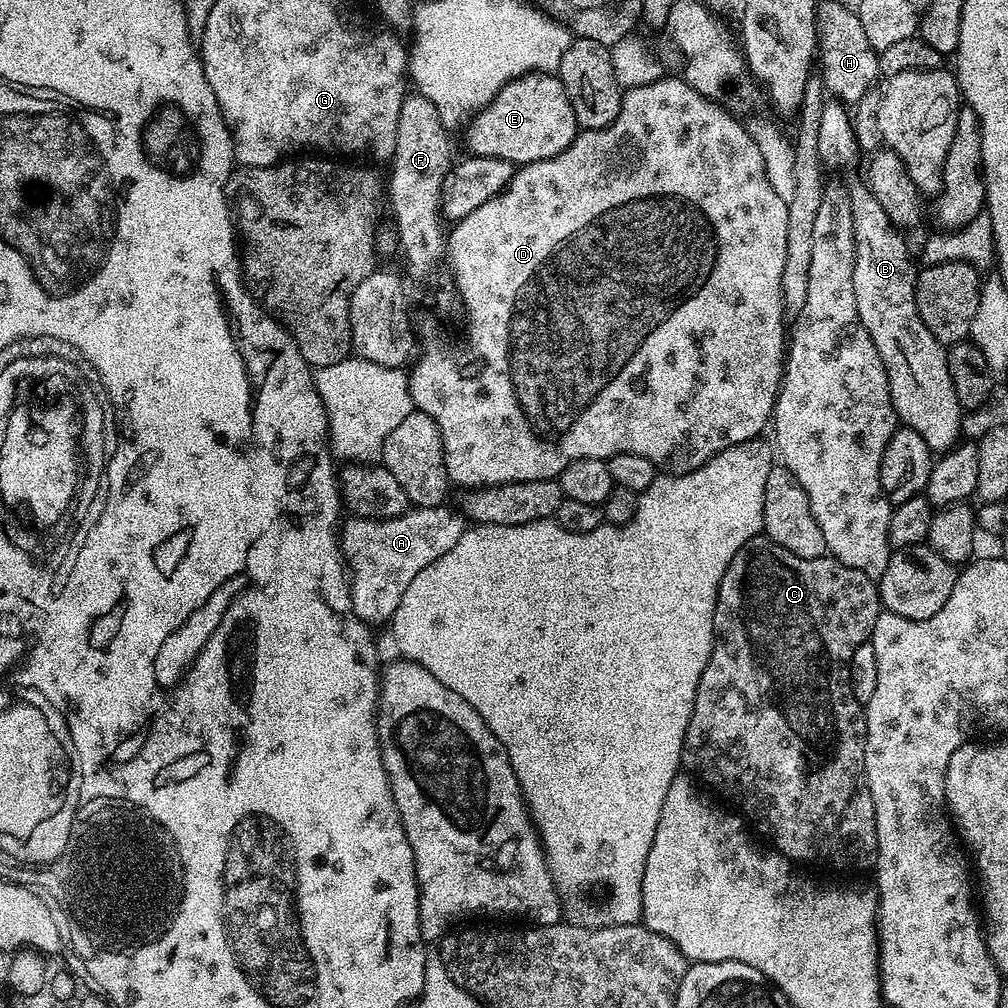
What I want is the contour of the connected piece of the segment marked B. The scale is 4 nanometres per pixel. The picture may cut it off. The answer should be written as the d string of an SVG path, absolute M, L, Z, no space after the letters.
M860 186L860 188L856 189L853 187L850 195L852 197L852 217L854 218L854 246L856 247L856 257L854 258L854 302L858 306L858 318L866 330L866 334L870 334L870 338L874 342L874 350L878 350L878 358L882 358L882 366L886 370L886 378L890 386L890 398L896 411L897 421L903 427L913 428L918 434L922 434L922 442L926 442L926 446L932 449L933 453L939 454L946 452L949 448L956 447L958 441L961 439L960 415L962 415L962 409L958 402L958 394L954 394L954 382L950 378L948 353L945 345L940 344L938 338L934 338L934 334L930 334L930 330L926 330L926 322L922 322L922 318L918 314L918 306L916 305L916 277L918 275L918 267L916 268L911 254L908 253L907 242L900 237L903 235L886 218L886 212L882 210L882 206L878 206L878 200L874 198L874 194L868 191L867 187Z

